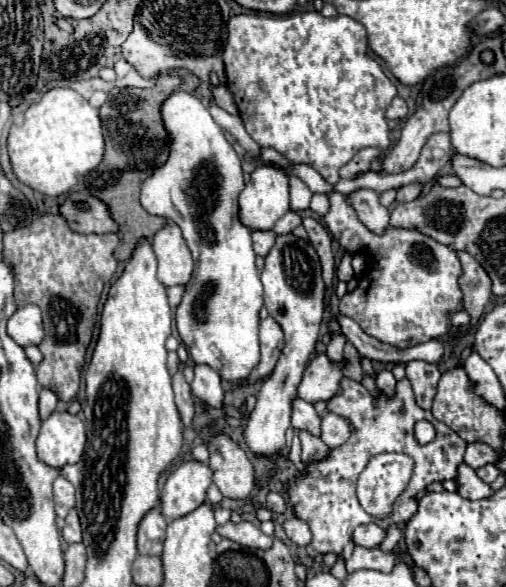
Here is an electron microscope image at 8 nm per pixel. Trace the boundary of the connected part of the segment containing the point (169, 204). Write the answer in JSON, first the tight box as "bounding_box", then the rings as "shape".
{"bounding_box":[140,91,262,381],"shape":[[[174,91],[162,105],[162,119],[172,137],[170,157],[156,169],[156,173],[152,173],[152,177],[148,177],[148,181],[144,181],[140,203],[150,215],[172,219],[182,229],[194,257],[194,273],[186,285],[184,299],[178,305],[176,327],[196,365],[210,365],[226,381],[242,381],[260,361],[258,311],[262,307],[262,283],[254,265],[256,253],[252,249],[250,229],[240,223],[238,195],[244,189],[240,159],[212,119],[208,107],[196,95]]]}

